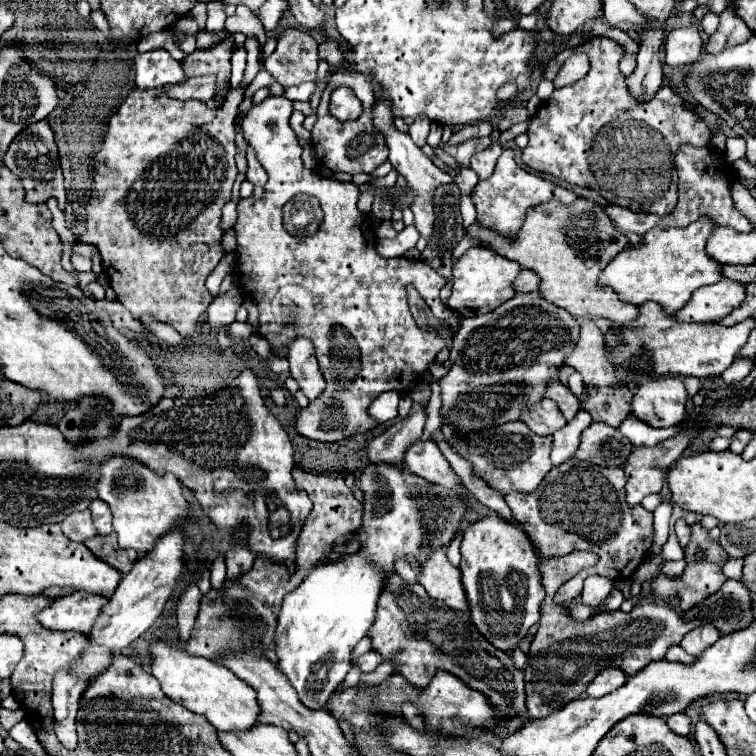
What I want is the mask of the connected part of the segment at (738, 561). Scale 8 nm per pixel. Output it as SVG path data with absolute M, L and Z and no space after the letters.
M727 558L727 562L723 564L721 572L725 572L725 578L735 578L741 580L743 570L743 558Z

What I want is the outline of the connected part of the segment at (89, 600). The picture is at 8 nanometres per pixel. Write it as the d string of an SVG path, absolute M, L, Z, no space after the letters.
M89 592L57 596L43 612L39 612L37 622L49 630L77 630L85 634L91 630L91 624L97 620L105 602L105 596Z

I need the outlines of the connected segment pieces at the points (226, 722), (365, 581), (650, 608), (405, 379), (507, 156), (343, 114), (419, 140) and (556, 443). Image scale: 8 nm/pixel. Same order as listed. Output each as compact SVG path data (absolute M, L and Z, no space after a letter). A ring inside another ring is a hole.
M163 640L149 646L151 674L159 680L167 698L181 702L187 710L203 714L217 730L247 730L257 724L259 706L255 700L255 690L247 688L229 668L221 664L211 664L211 660L189 654L177 646Z
M371 464L359 480L359 488L365 494L365 514L363 514L363 530L351 534L361 542L361 552L347 556L339 562L323 562L315 566L309 576L301 582L301 586L289 592L283 600L281 612L277 614L275 628L275 652L277 652L277 668L287 676L291 686L297 690L299 700L311 710L323 710L329 702L331 694L343 682L349 672L351 650L365 636L367 628L375 620L375 608L379 590L387 574L391 574L395 558L407 558L409 562L419 562L427 552L437 550L439 546L449 546L455 534L455 524L459 524L459 516L463 516L463 502L457 496L451 496L451 490L439 488L437 484L427 484L427 480L419 480L419 476L411 476L405 468L387 468L379 464Z
M573 552L567 556L559 558L551 558L547 562L539 560L539 570L543 574L543 586L547 588L547 598L543 602L543 616L541 616L541 626L531 642L531 652L529 652L529 664L525 664L525 684L527 684L527 710L531 714L531 718L537 718L537 706L541 708L549 708L551 704L565 704L573 698L581 698L583 690L587 688L587 684L605 668L619 668L623 670L627 676L635 676L635 672L639 672L641 668L645 668L647 664L661 660L665 656L665 652L669 650L669 646L675 646L681 642L681 638L691 632L695 626L699 626L699 620L693 622L683 622L681 616L671 610L665 604L659 602L647 602L647 604L639 604L635 606L631 612L621 612L621 610L613 610L613 612L605 612L605 614L597 614L595 618L589 618L587 622L579 624L575 620L571 620L565 612L563 606L557 606L553 602L551 596L555 596L555 592L559 590L561 584L565 584L569 578L573 578L579 570L595 566L599 557L593 552Z
M267 98L255 104L243 118L245 140L255 148L259 162L269 174L263 186L263 198L243 198L239 202L239 220L235 224L237 250L235 268L239 276L241 290L247 292L259 308L259 336L263 336L277 352L285 356L287 344L295 336L307 336L315 344L315 356L319 370L327 382L325 390L307 404L307 408L297 410L295 430L299 436L319 440L319 442L341 442L353 434L365 434L377 426L377 420L369 416L369 404L383 392L395 390L407 394L415 380L429 370L437 354L445 348L445 338L435 330L423 330L415 324L409 304L407 304L407 284L415 286L419 296L427 302L433 316L441 320L443 326L455 334L461 326L461 316L451 312L441 304L441 288L447 278L437 274L423 260L391 258L385 260L375 250L375 230L365 214L357 210L359 188L351 182L339 182L335 178L323 178L315 170L307 170L301 160L301 144L289 126L293 106L287 98ZM295 194L315 196L323 208L323 222L313 236L297 238L283 228L283 204Z
M509 148L503 150L503 154L495 166L495 172L487 180L481 180L473 190L473 204L477 208L479 222L489 228L495 228L495 232L499 232L503 236L513 236L517 232L517 228L521 228L527 208L537 206L541 202L549 202L549 200L559 200L559 202L567 204L577 198L579 198L577 194L573 194L561 186L555 186L549 180L541 180L539 176L529 174L525 168L517 166L513 160L513 150L509 150Z
M340 86L331 94L331 116L337 120L357 120L361 116L362 109L355 95L350 95L351 89Z
M417 116L413 120L413 124L409 126L409 134L411 134L411 138L415 140L417 146L425 144L425 138L429 134L429 124L431 124L431 120L427 116Z
M585 410L579 413L571 422L567 422L559 432L553 434L553 450L551 450L551 462L553 466L561 466L565 460L569 460L578 448L581 432L593 422L591 415Z

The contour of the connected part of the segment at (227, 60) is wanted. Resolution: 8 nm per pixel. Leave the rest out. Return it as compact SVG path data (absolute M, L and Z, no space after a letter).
M227 38L225 42L217 44L211 50L195 50L183 62L183 70L187 76L203 76L213 74L219 80L219 92L225 80L231 76L231 54L233 54L233 40Z

